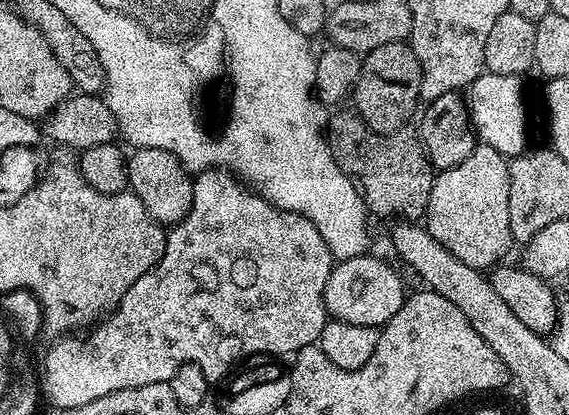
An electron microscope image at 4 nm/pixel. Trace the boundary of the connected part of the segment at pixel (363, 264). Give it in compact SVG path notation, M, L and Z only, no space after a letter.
M368 253L352 259L341 259L332 266L323 294L323 303L331 319L381 329L393 317L393 313L401 309L405 298L402 277L385 260L374 259L373 256Z

